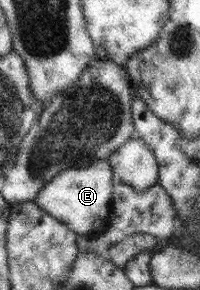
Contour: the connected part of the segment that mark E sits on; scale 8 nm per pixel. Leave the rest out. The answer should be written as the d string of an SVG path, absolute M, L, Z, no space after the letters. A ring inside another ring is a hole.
M99 159L81 168L67 168L43 186L34 200L43 211L66 224L75 234L85 237L107 230L112 208L112 194L115 176L107 159Z

